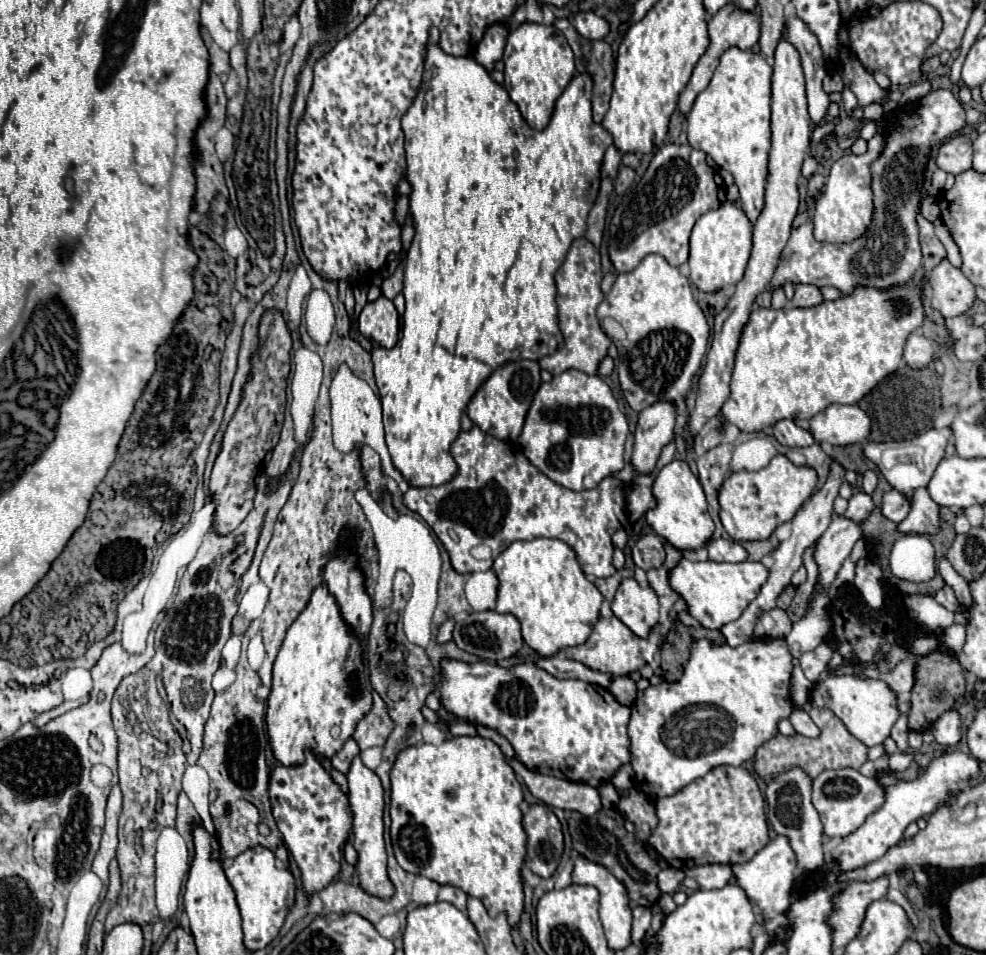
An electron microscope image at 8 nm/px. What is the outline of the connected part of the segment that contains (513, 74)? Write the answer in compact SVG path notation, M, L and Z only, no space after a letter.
M524 22L508 34L504 48L504 88L510 94L510 100L518 106L522 118L534 130L544 130L556 98L564 92L568 82L574 76L574 56L572 48L566 42L566 36L546 24Z

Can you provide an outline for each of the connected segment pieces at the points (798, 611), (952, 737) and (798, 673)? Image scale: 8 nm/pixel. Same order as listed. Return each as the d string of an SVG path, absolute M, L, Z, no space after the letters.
M808 548L808 552L804 554L804 566L808 570L808 580L796 588L796 596L790 604L790 608L786 610L786 614L790 616L792 622L800 620L804 614L806 614L806 604L808 604L808 596L812 594L814 590L814 584L816 584L816 562L812 560L812 548Z
M956 708L946 710L934 724L932 724L932 734L938 744L942 746L956 746L962 740L964 728L962 728L962 718Z
M794 666L792 670L792 700L796 706L808 706L808 696L810 696L812 682L806 680L804 672L800 666Z

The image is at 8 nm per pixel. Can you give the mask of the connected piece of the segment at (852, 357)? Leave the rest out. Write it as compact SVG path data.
M918 272L912 278L914 288L908 288L908 286L904 286L904 288L888 288L888 290L856 288L856 292L852 292L848 296L842 296L840 300L832 300L832 302L824 300L822 304L812 306L812 308L784 308L784 310L780 310L780 316L776 316L776 320L768 328L764 328L764 332L760 332L760 336L756 336L756 344L752 344L752 348L748 348L746 338L744 338L744 350L738 354L738 360L742 360L742 358L746 360L746 356L748 356L748 360L744 362L744 368L742 366L734 366L732 384L730 384L732 392L730 392L730 398L726 400L726 404L722 406L720 414L718 414L720 428L724 430L728 424L734 424L734 426L738 426L740 432L762 432L762 430L770 430L776 422L780 422L784 418L790 418L790 420L810 420L812 416L816 416L820 410L824 410L832 402L838 402L838 404L856 404L856 402L860 402L884 376L892 374L900 366L900 362L902 362L902 348L904 348L906 338L924 320L924 308L922 308L920 290L918 290L920 276L922 276L922 272Z

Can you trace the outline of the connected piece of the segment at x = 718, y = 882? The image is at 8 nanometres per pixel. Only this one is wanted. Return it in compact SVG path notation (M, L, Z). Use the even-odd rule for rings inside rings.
M706 864L684 870L686 876L694 878L700 888L722 888L732 880L732 870L728 864Z

